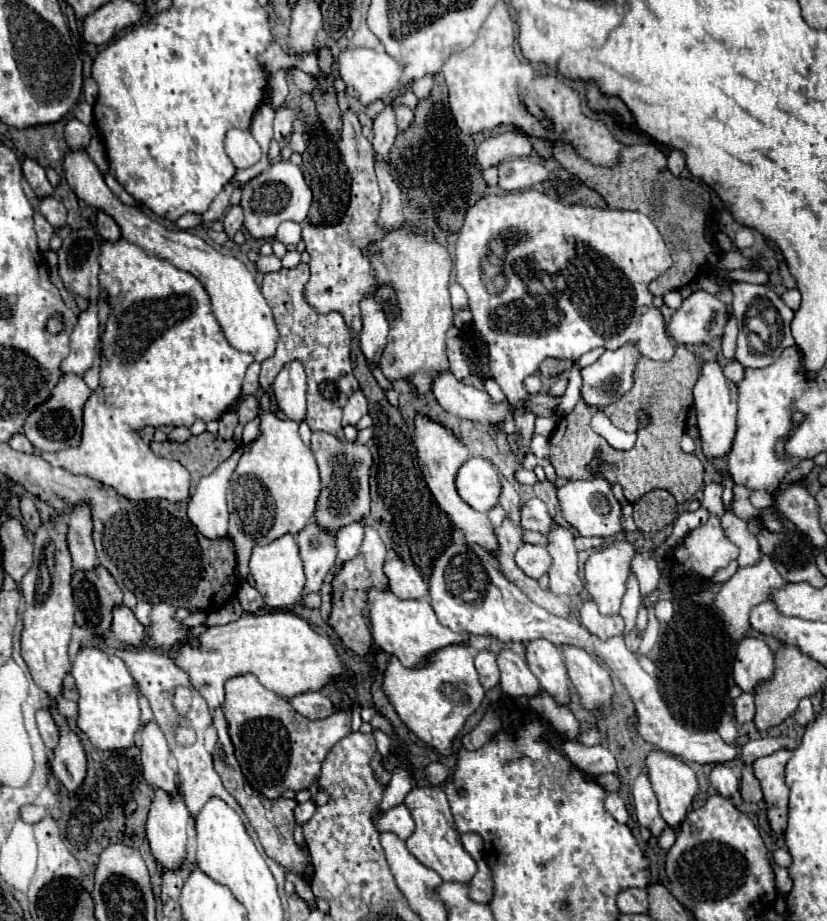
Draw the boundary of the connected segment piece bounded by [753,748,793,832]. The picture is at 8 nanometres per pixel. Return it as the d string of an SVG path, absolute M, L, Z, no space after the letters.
M781 748L769 756L757 758L753 762L753 772L761 782L765 802L767 802L767 816L771 828L783 832L787 826L787 798L789 788L785 784L785 764L791 758L791 750Z

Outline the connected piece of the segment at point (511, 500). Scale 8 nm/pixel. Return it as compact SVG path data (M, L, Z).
M501 476L501 486L503 486L503 492L499 496L499 504L505 508L509 520L515 524L515 528L521 528L521 524L519 524L519 516L521 516L519 494L515 492L515 488L503 476Z

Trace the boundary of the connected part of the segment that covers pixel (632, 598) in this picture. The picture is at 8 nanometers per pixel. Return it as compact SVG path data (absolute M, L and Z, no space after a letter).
M631 572L629 574L629 580L627 580L627 592L623 596L623 606L621 610L625 610L625 624L627 624L627 632L635 626L635 618L637 618L637 606L639 606L639 584L637 584L637 578L635 574Z

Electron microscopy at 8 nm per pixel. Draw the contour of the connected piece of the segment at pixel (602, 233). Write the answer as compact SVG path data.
M527 190L527 192L503 192L503 194L491 194L487 198L481 198L479 202L475 202L475 206L469 208L469 212L465 214L465 224L459 232L457 238L457 246L455 246L455 270L457 270L457 282L465 288L467 298L469 298L469 310L473 314L473 330L477 336L481 336L487 342L487 350L489 350L489 366L491 366L491 374L493 378L499 382L501 390L505 392L505 396L509 398L511 404L517 406L517 414L515 414L515 424L517 424L517 434L519 436L533 436L533 426L535 426L535 416L531 412L523 410L523 402L527 400L527 392L523 390L523 378L531 376L539 370L539 364L553 356L553 358L579 360L581 354L593 350L593 348L607 348L607 350L617 350L619 346L627 344L627 342L635 342L641 350L643 356L651 358L651 360L671 360L675 354L675 346L673 342L667 338L663 326L665 320L661 316L661 312L657 308L653 308L653 296L649 292L649 282L653 282L655 278L659 278L665 270L671 268L671 256L669 250L661 238L661 234L657 232L657 228L653 226L653 222L641 214L641 212L631 212L631 210L595 210L595 208L587 208L587 206L563 206L557 200L547 198L541 192L535 190Z

